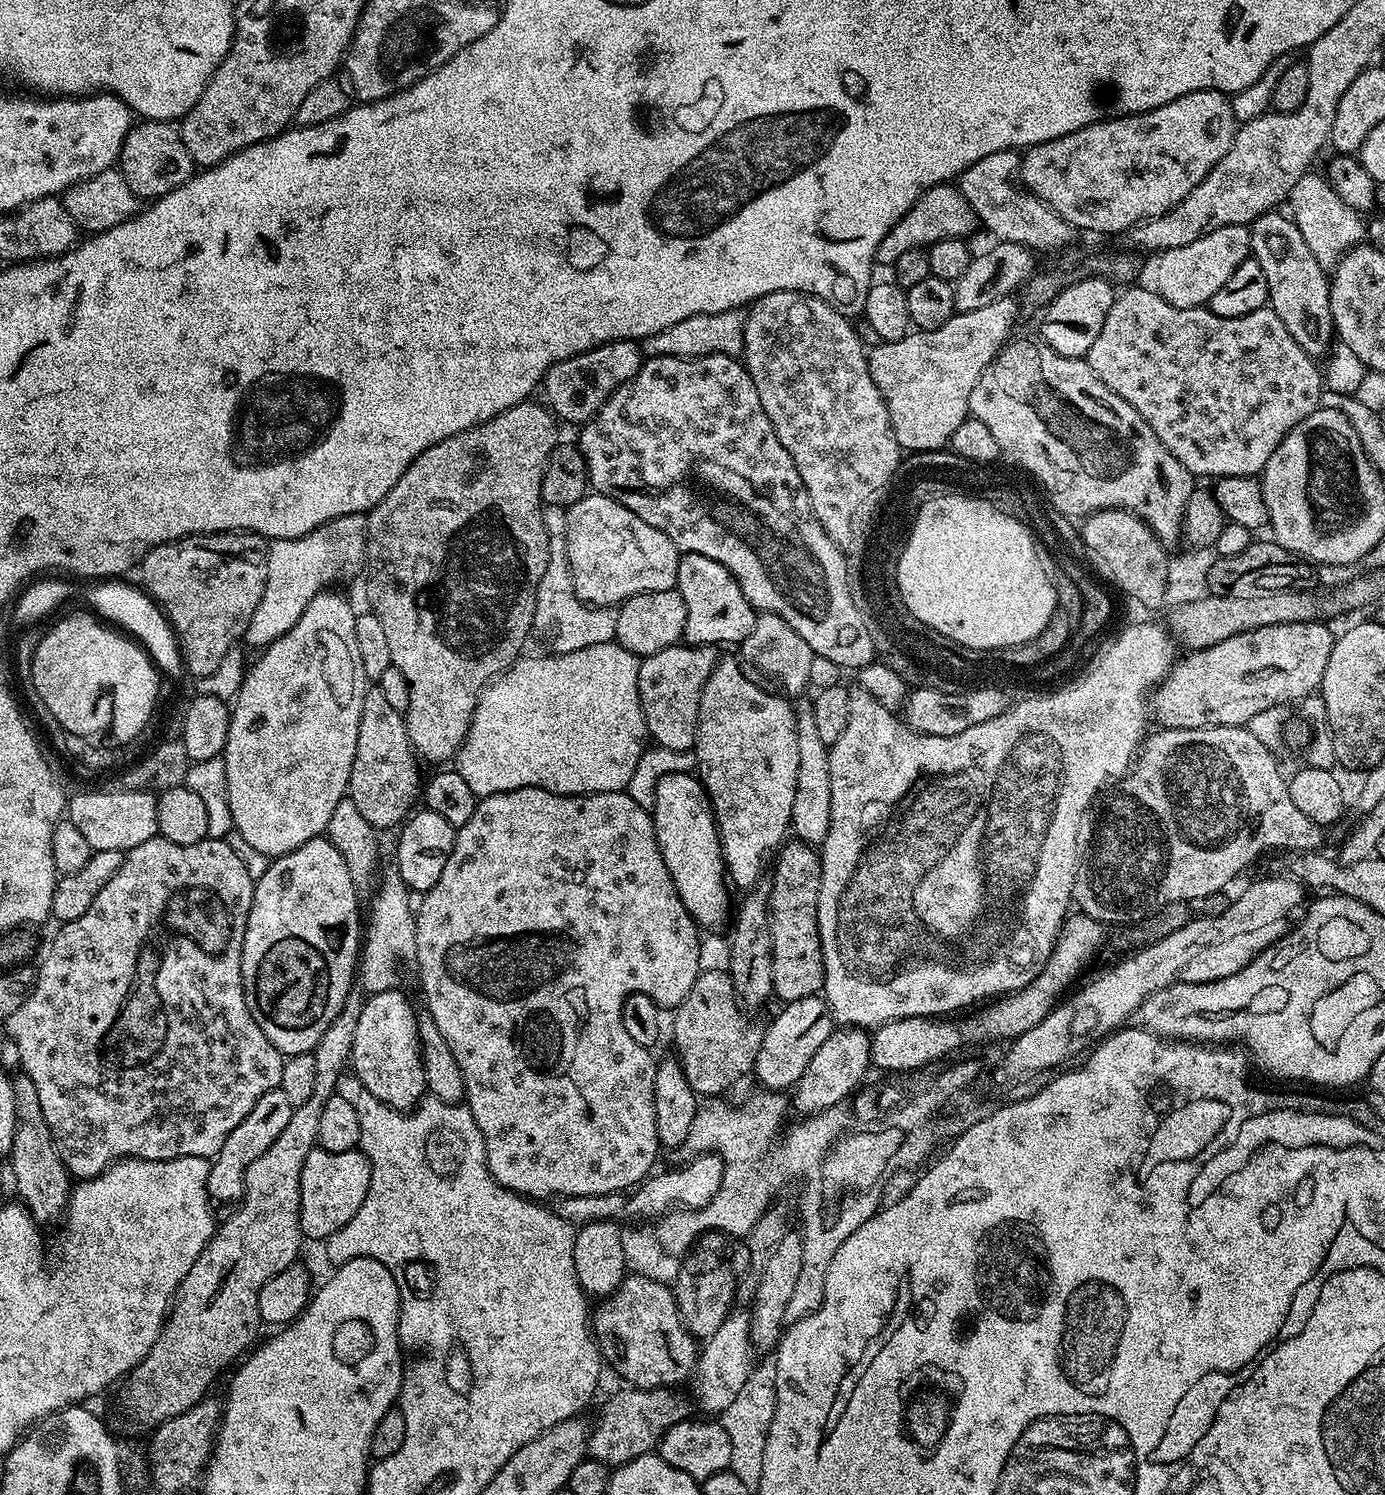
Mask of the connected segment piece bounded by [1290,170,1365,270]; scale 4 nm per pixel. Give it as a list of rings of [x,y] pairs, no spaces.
[[[1310,170],[1298,178],[1290,197],[1290,215],[1298,230],[1302,230],[1302,238],[1306,238],[1306,246],[1314,253],[1314,258],[1326,270],[1335,268],[1337,262],[1344,257],[1345,252],[1351,250],[1355,244],[1365,239],[1364,224],[1361,213],[1356,212],[1328,185],[1327,179],[1320,176],[1316,170]]]

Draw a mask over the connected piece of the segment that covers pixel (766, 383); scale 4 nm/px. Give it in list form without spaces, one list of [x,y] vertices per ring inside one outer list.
[[[805,292],[766,294],[747,309],[742,353],[742,363],[754,382],[754,390],[762,398],[762,410],[766,410],[766,418],[774,426],[778,442],[794,458],[822,530],[845,554],[855,553],[855,548],[862,544],[864,524],[876,493],[893,483],[902,461],[902,449],[892,433],[886,402],[878,386],[874,386],[874,378],[870,378],[868,352],[852,324],[849,317],[817,296]]]

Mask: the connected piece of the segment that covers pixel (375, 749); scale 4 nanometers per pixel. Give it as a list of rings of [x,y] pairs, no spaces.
[[[369,687],[360,715],[358,746],[354,754],[354,766],[350,770],[347,799],[352,800],[354,806],[358,806],[362,818],[366,818],[366,822],[370,822],[372,828],[395,829],[403,825],[417,807],[418,797],[422,792],[419,766],[421,767],[418,757],[408,740],[404,716],[398,710],[394,710],[394,706],[387,704],[379,687]]]

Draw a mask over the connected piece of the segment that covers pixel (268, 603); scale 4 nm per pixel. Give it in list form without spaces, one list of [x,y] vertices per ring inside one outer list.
[[[363,515],[343,516],[315,528],[302,538],[273,540],[268,544],[266,590],[250,626],[246,626],[242,640],[249,649],[263,650],[286,634],[302,618],[306,606],[319,592],[325,591],[335,580],[348,580],[365,563],[364,541],[368,535],[368,521]]]

